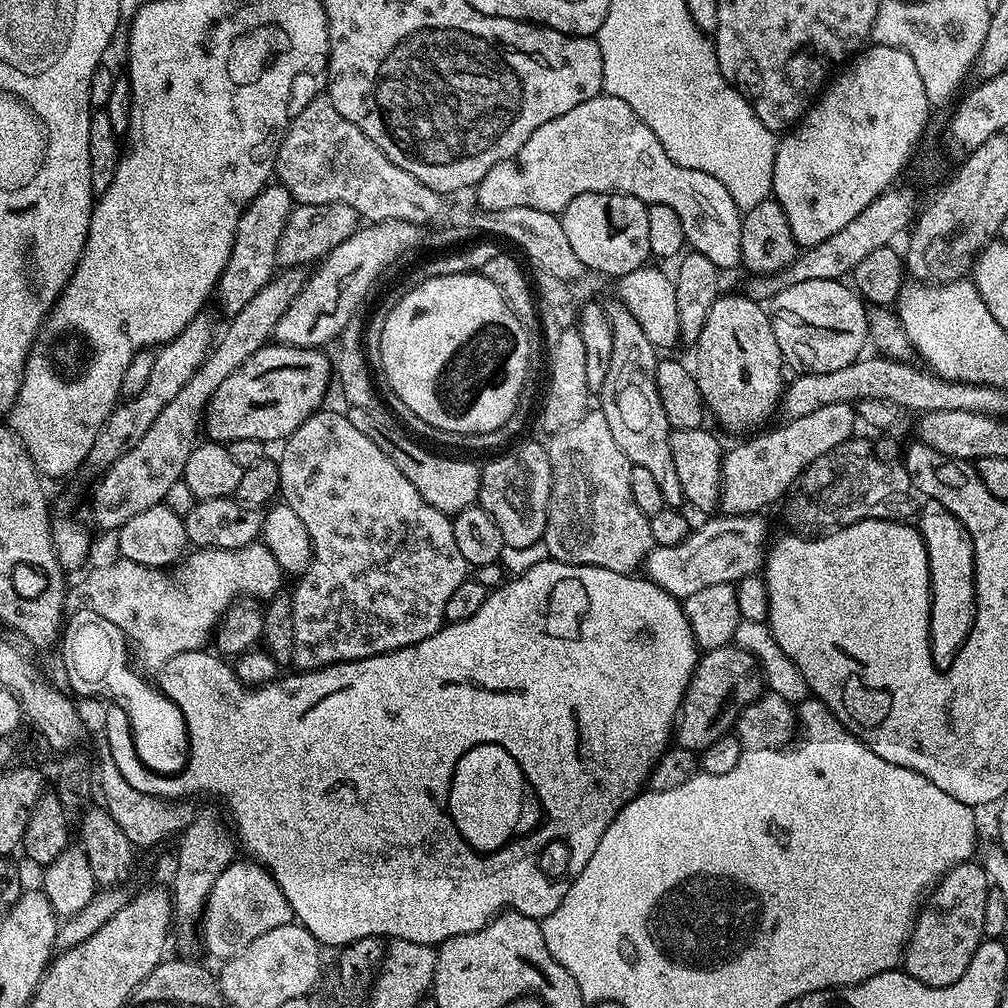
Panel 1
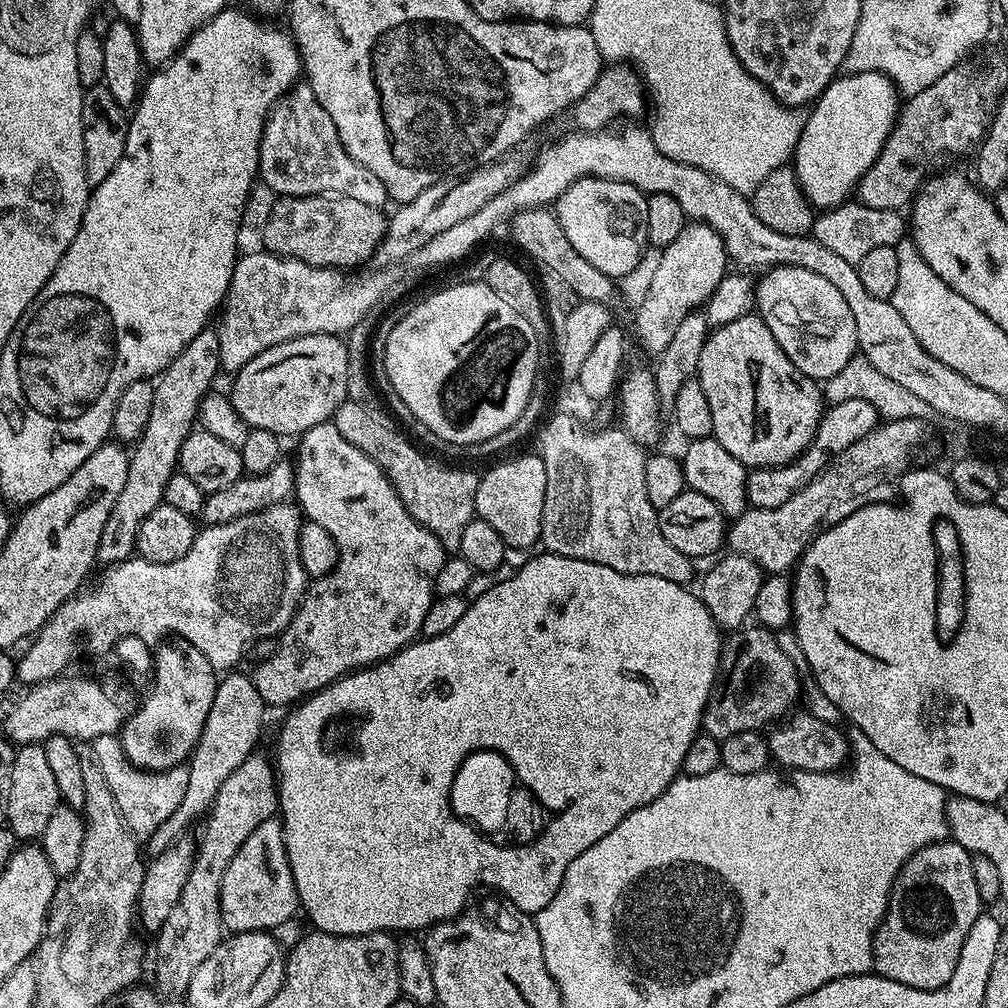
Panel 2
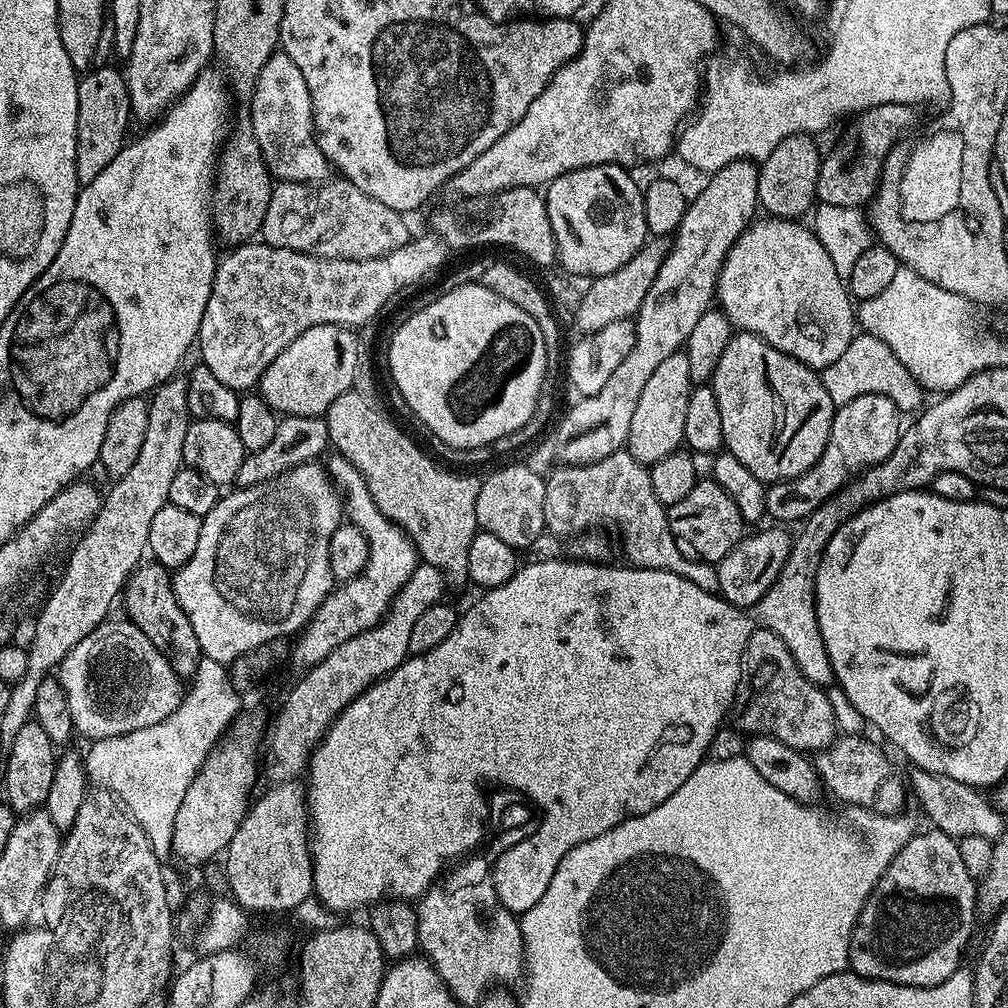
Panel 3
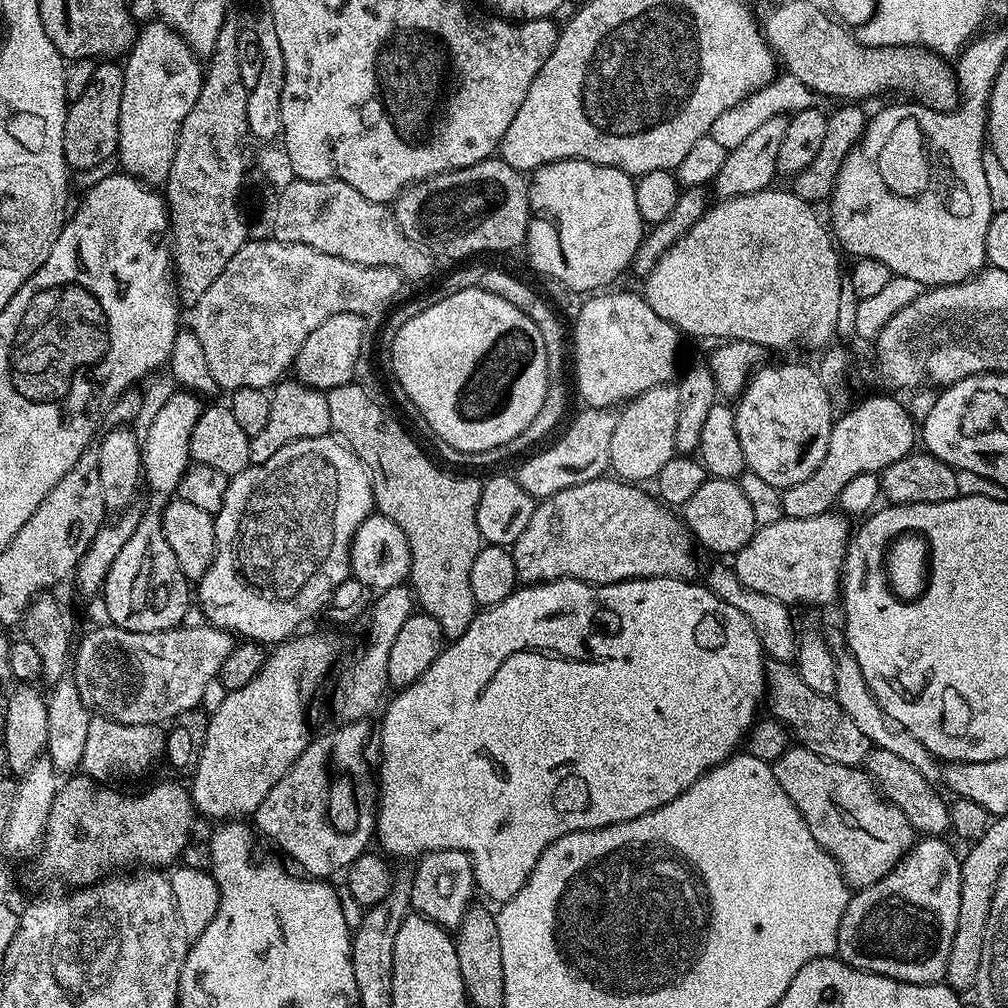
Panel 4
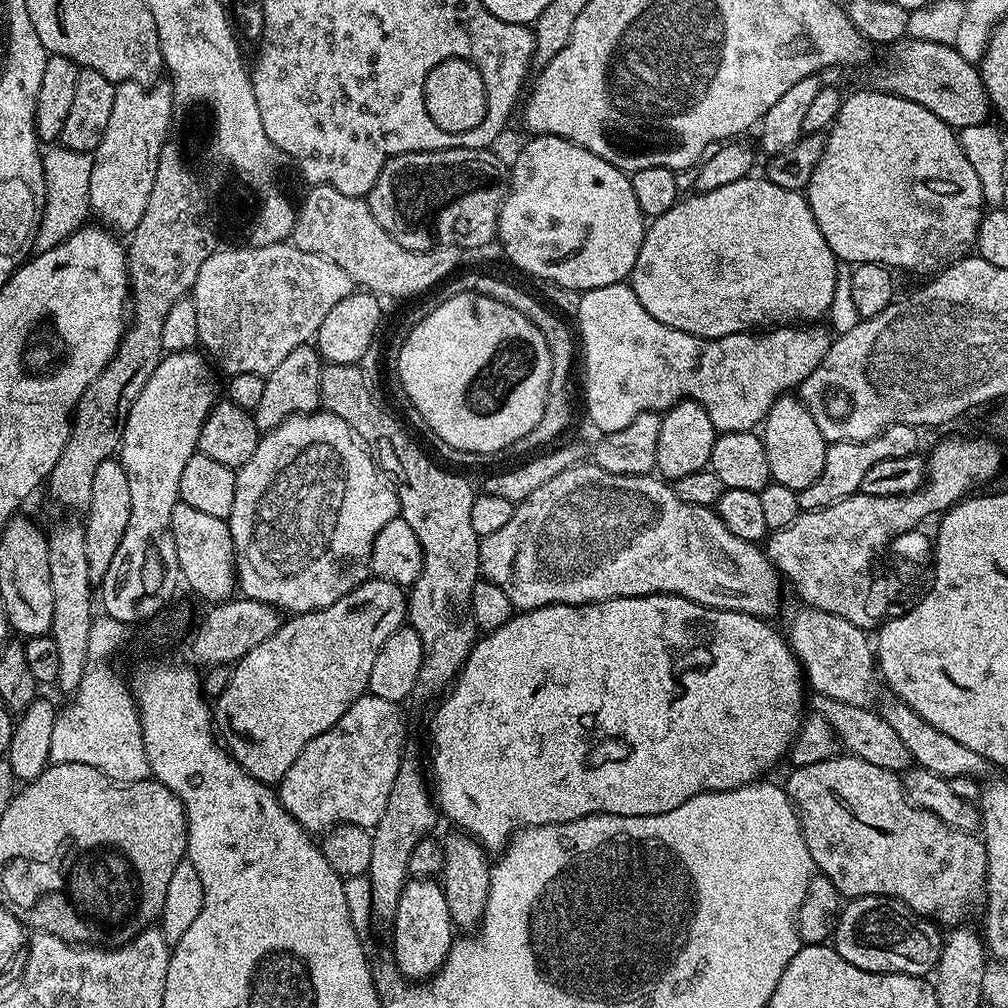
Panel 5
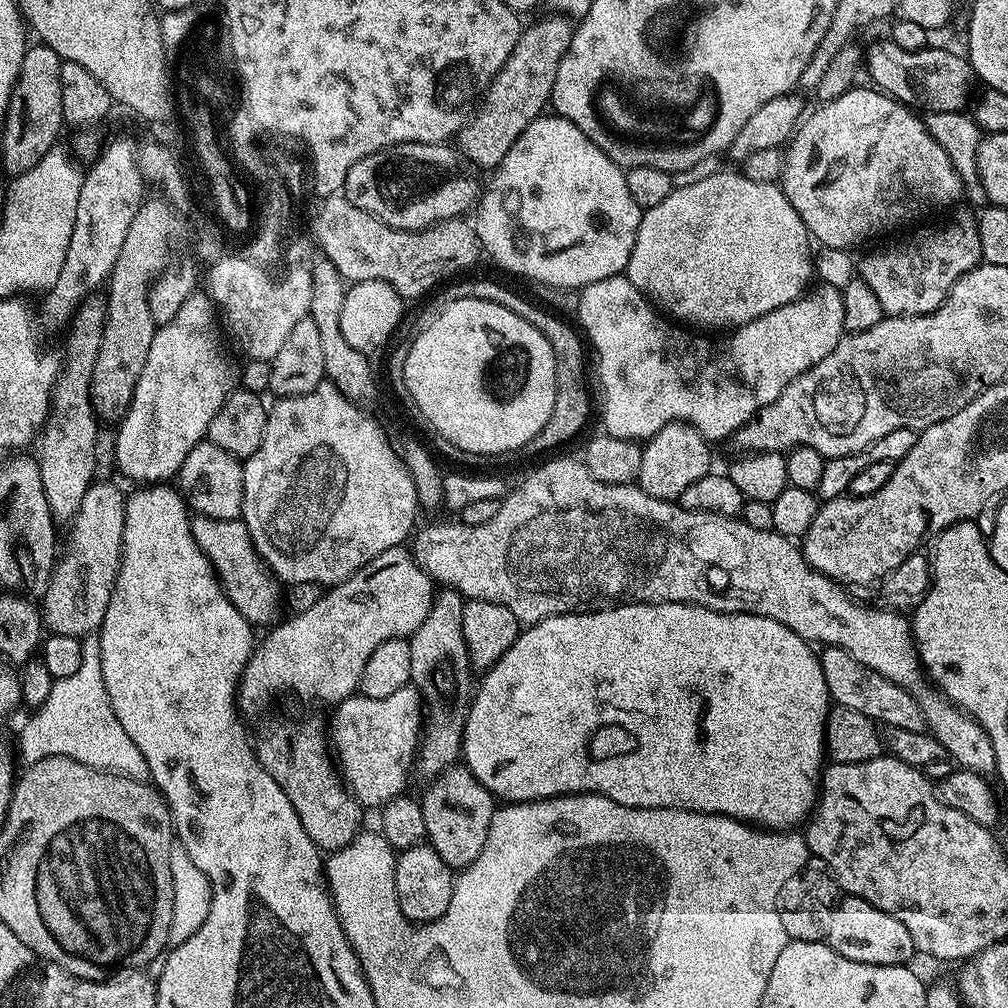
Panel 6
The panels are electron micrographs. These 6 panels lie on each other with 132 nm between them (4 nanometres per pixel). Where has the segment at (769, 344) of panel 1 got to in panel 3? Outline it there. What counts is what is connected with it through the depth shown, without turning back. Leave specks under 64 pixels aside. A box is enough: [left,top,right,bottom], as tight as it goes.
[710,331,837,482]

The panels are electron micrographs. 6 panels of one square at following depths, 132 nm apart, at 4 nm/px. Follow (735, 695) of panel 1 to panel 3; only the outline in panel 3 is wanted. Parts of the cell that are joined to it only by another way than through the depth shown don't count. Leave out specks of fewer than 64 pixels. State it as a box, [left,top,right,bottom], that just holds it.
[734,629,838,754]

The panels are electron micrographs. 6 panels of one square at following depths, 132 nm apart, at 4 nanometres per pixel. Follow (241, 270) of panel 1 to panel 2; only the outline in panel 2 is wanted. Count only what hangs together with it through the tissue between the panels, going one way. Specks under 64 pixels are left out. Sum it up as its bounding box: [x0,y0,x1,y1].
[96,326,220,566]

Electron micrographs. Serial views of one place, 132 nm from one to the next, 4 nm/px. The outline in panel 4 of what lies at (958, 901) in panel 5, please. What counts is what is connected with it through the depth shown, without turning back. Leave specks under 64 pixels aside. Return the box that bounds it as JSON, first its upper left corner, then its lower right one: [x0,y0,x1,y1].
[771,746,918,889]

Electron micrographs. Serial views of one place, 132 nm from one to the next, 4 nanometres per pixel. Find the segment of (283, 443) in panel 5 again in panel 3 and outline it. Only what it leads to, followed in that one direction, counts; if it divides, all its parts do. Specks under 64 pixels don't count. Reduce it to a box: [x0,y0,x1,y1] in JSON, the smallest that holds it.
[172,462,342,666]

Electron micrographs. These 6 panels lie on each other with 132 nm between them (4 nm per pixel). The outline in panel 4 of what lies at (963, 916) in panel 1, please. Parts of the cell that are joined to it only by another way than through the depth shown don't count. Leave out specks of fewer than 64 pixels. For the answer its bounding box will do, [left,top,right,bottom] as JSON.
[838,836,962,984]

